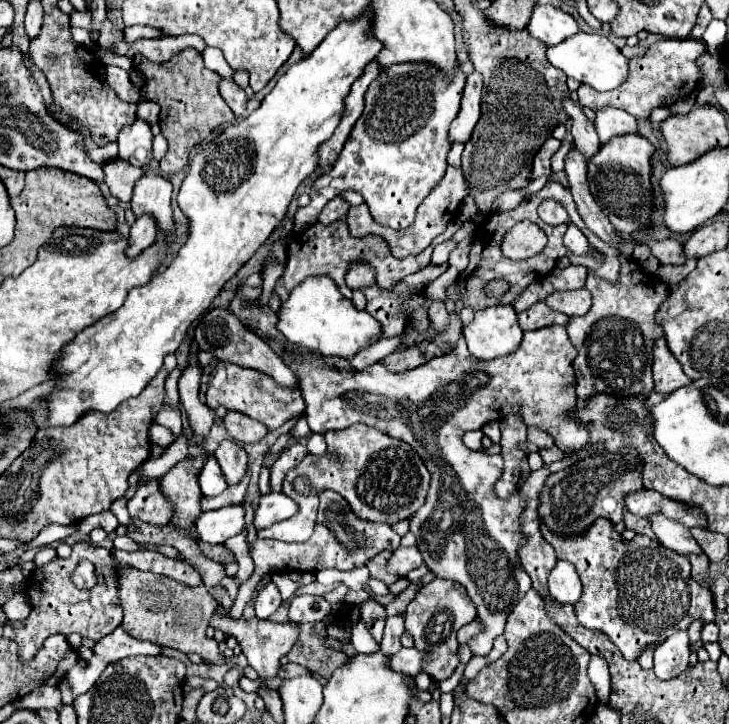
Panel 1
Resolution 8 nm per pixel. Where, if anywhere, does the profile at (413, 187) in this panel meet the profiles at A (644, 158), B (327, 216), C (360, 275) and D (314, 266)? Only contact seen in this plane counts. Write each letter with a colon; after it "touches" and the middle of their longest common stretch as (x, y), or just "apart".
A: apart
B: touches (324, 205)
C: apart
D: touches (307, 225)

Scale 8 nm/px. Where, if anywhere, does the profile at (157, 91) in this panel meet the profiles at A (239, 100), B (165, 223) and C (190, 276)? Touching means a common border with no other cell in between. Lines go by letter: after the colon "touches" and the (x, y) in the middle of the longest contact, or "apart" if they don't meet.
A: touches (225, 100)
B: touches (162, 174)
C: touches (218, 129)

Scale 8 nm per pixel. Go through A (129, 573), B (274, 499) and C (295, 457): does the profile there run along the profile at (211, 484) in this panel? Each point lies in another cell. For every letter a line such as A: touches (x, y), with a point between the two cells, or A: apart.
A: apart
B: apart
C: apart

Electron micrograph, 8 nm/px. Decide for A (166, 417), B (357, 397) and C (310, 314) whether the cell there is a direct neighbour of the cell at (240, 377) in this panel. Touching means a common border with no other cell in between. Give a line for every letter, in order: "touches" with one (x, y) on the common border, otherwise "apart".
A: apart
B: touches (302, 400)
C: apart

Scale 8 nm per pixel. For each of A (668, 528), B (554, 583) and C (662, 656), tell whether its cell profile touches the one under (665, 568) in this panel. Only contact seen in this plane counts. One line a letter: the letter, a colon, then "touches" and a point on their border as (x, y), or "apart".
A: touches (670, 549)
B: touches (578, 576)
C: touches (669, 635)

